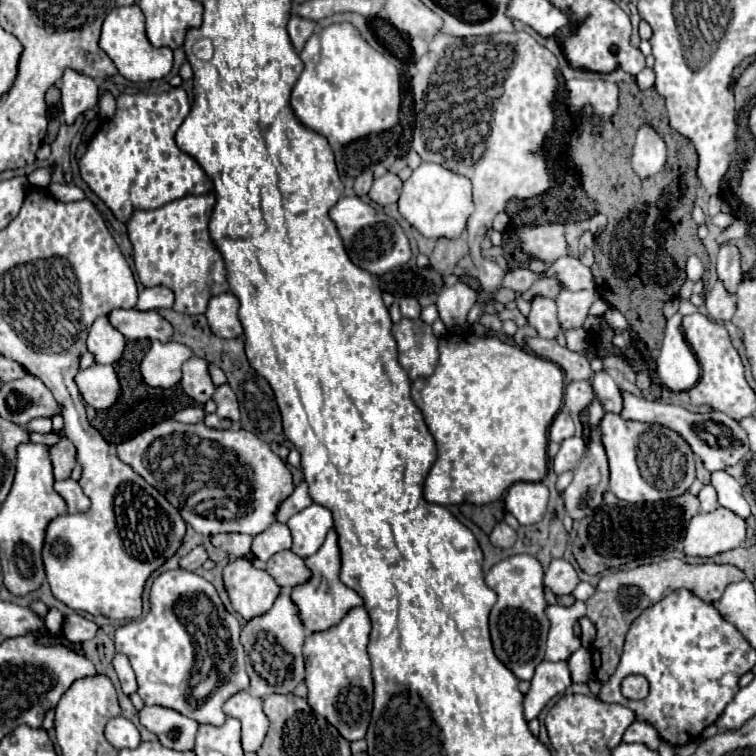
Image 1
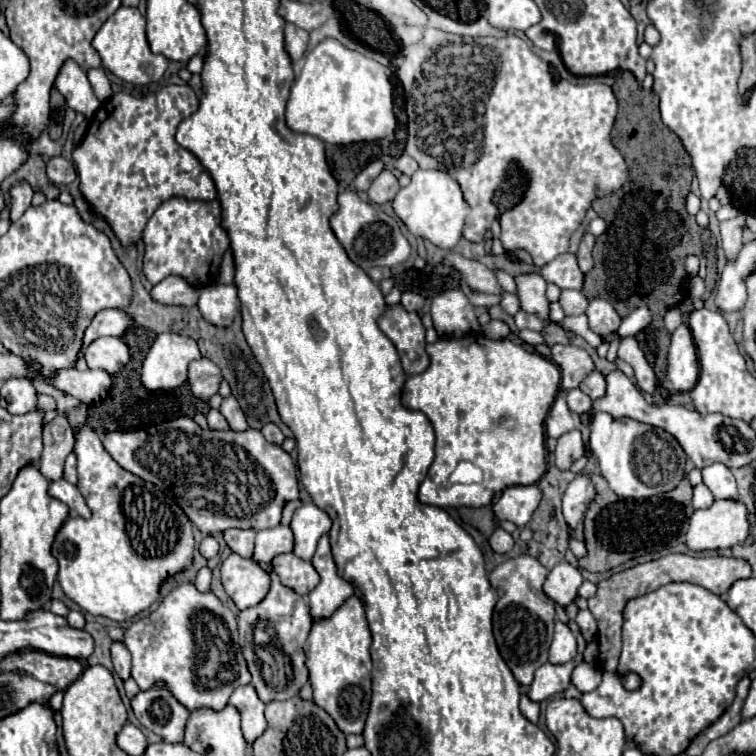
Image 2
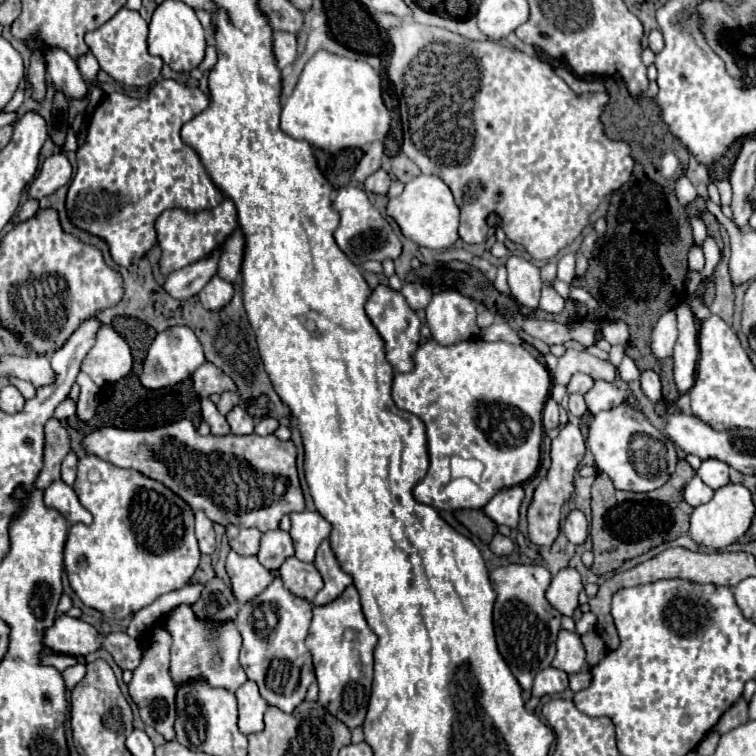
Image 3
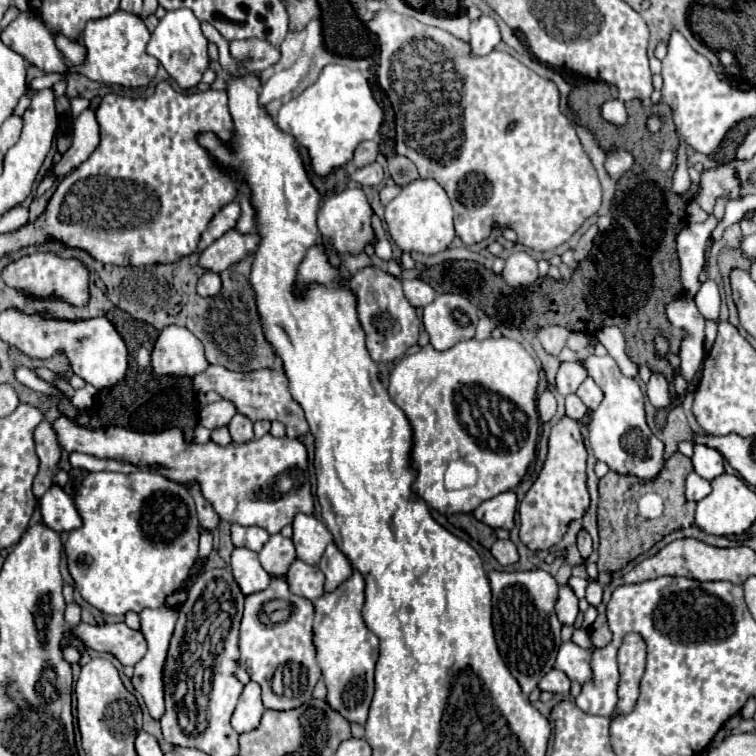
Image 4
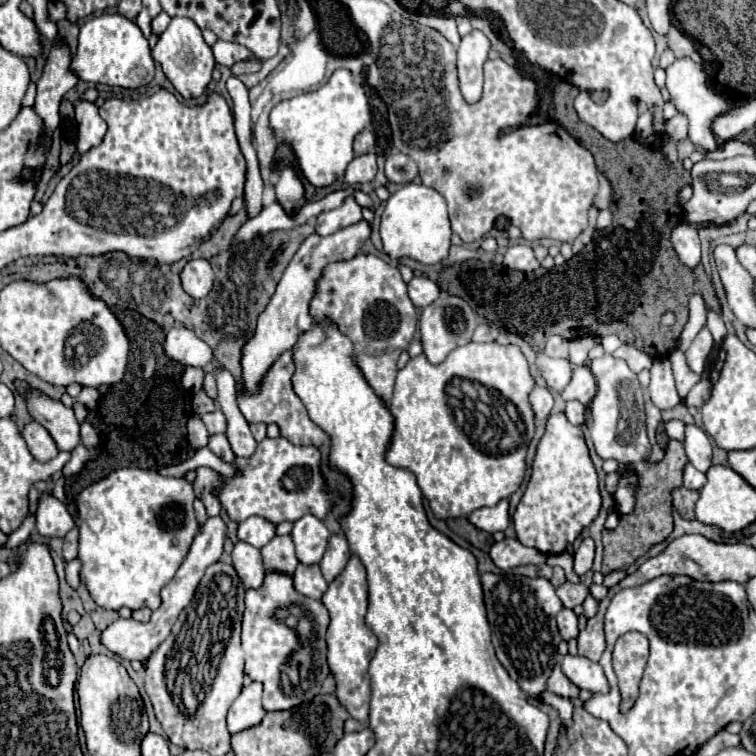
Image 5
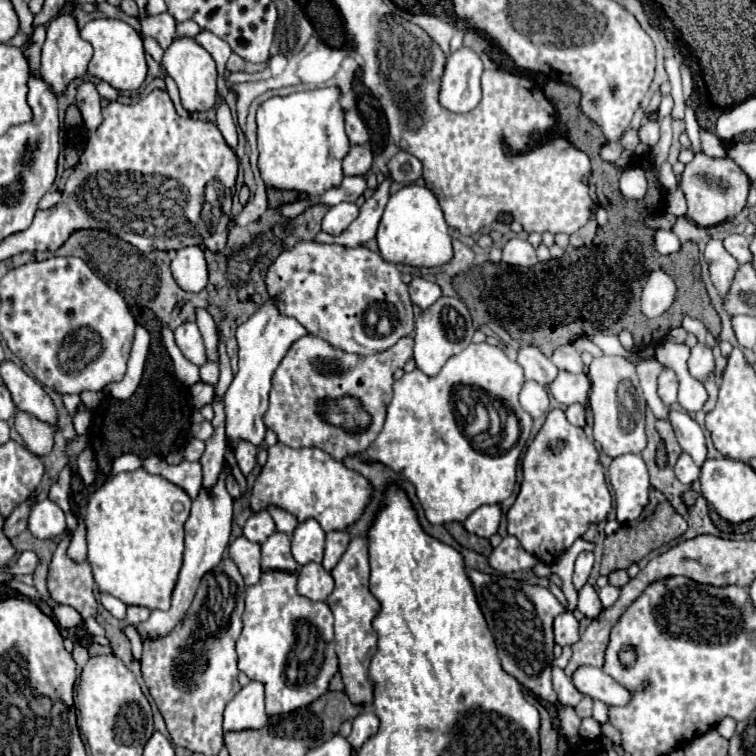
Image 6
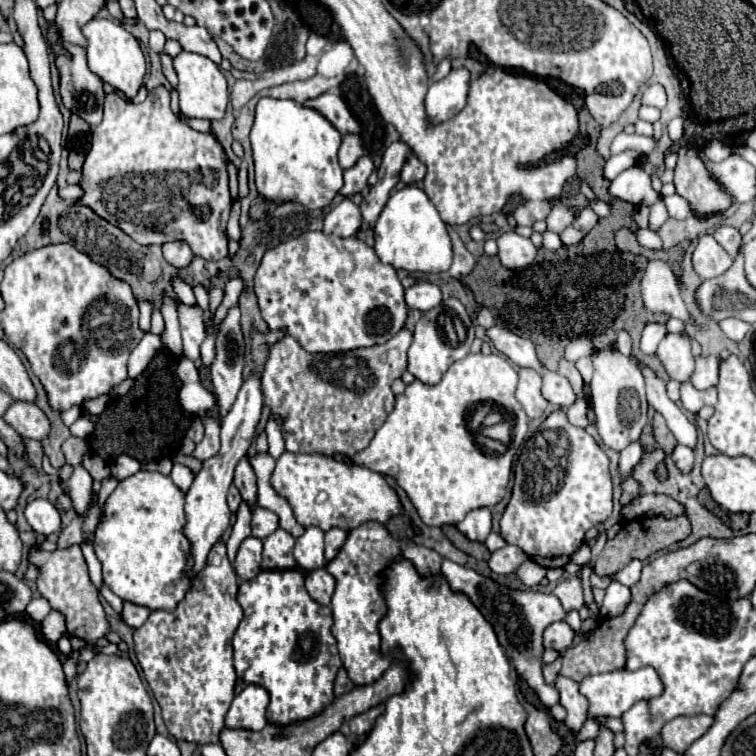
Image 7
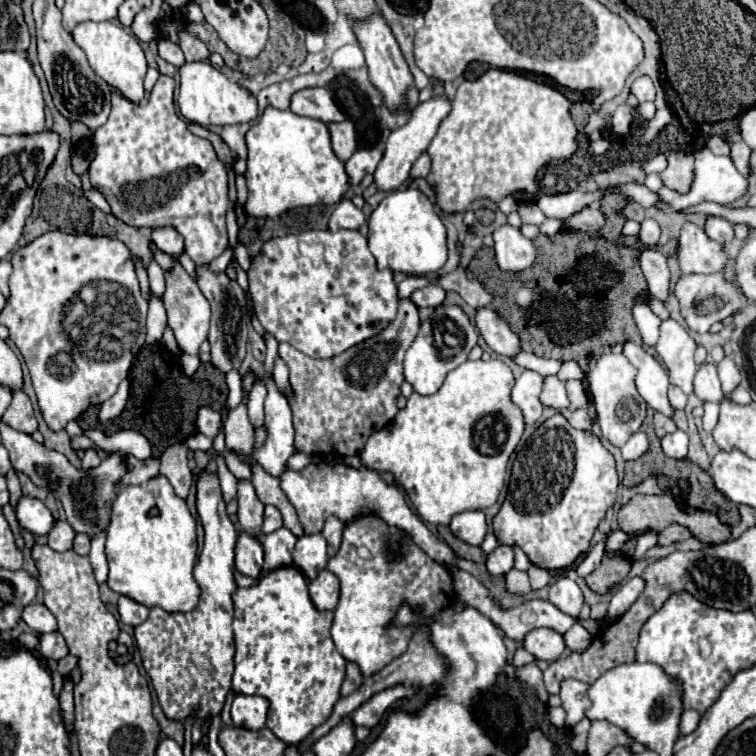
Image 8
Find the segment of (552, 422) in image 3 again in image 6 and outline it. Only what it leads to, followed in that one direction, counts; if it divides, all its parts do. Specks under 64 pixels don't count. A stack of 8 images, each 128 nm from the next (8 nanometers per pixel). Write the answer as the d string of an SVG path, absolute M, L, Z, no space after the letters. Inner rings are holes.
M526 380L520 392L520 404L522 408L532 416L532 418L540 418L542 414L548 412L550 400L548 400L548 392L544 386L540 386L538 382Z

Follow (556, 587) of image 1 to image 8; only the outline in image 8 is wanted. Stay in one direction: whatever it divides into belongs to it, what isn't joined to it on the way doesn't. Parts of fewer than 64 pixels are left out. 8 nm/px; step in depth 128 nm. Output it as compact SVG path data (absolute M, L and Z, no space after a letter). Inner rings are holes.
M536 628L530 630L524 638L524 648L542 662L554 662L560 658L560 654L566 650L562 634L550 630L550 628Z

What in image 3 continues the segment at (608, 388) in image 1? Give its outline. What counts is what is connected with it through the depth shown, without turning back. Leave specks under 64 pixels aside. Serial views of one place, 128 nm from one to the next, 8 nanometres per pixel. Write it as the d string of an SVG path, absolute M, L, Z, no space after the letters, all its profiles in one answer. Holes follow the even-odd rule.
M574 374L572 378L570 378L570 382L568 382L568 394L572 394L572 392L578 392L578 394L584 394L584 392L588 392L590 388L592 388L592 384L594 384L594 380L592 378L588 378L586 374Z

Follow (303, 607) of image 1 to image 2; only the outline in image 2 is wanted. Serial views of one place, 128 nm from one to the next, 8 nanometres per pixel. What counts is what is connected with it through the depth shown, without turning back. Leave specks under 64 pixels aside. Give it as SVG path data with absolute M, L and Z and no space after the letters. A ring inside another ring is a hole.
M322 536L312 558L316 572L320 574L320 584L310 592L310 614L312 618L328 618L346 598L354 594L354 586L338 576L336 564L330 554L328 536Z

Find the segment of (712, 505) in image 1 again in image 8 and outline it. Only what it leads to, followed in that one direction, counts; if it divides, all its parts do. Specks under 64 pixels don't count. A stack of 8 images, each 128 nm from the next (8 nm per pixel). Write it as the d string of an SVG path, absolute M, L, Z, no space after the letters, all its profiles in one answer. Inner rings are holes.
M676 430L674 434L666 434L662 438L662 450L670 458L684 458L688 454L688 436L682 430Z

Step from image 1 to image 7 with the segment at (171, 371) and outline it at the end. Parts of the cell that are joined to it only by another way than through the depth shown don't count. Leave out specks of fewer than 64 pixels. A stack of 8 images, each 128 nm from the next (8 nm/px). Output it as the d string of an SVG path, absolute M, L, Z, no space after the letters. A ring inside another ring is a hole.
M178 302L178 318L182 326L182 342L184 342L184 356L196 360L200 356L200 344L206 338L204 330L204 310L196 306L188 306Z

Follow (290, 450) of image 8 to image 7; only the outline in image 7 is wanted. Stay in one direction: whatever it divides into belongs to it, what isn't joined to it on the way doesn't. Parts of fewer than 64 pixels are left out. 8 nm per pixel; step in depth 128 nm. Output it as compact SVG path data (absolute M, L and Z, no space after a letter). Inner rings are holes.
M270 414L266 422L266 434L268 434L268 454L272 458L278 458L284 452L284 430L282 430L282 418L278 414Z

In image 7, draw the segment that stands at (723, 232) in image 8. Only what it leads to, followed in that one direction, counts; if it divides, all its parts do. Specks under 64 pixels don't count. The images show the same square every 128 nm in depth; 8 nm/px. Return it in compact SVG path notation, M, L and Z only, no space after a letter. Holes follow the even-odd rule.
M718 226L712 236L716 238L716 242L718 242L732 258L738 254L738 248L740 248L740 244L742 244L742 236L740 236L740 232L738 232L736 228L732 228L732 226Z

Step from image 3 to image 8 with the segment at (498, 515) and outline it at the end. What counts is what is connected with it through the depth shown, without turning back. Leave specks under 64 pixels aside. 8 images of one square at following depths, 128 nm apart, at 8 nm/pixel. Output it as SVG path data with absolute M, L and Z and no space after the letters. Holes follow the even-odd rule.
M472 510L472 512L460 512L460 514L452 516L450 530L452 530L452 534L456 534L456 538L460 538L472 546L482 544L484 534L486 534L484 512Z

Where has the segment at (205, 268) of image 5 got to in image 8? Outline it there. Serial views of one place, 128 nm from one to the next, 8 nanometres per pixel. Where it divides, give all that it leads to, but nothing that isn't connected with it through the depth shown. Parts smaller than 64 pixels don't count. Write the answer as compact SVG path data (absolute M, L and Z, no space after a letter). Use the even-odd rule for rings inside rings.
M172 226L152 228L152 240L158 244L160 250L164 250L170 256L176 256L184 250L184 240L176 230L172 230Z

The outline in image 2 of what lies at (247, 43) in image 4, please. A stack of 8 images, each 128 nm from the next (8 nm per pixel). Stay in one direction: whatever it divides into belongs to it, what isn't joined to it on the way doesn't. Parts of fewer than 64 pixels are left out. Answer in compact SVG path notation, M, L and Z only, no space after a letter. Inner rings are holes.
M286 24L286 28L284 28L284 42L286 42L286 52L290 54L292 62L296 64L302 58L304 50L306 50L308 32L298 28L298 26L294 26L294 24Z

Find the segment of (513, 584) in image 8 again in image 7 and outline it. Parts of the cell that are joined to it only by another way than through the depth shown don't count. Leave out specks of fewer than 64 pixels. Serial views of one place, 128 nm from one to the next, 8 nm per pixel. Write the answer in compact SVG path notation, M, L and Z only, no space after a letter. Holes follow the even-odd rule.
M528 558L528 560L516 570L516 576L522 580L524 586L534 588L534 586L538 586L538 582L546 576L546 568L540 566L540 564L536 564L536 562L532 562L532 560Z

